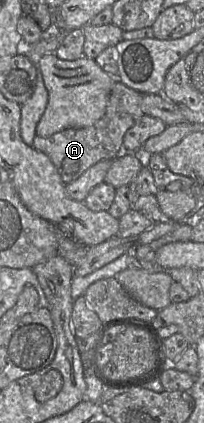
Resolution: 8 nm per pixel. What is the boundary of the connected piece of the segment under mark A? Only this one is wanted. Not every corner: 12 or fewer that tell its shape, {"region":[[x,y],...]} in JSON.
{"region":[[116,81],[105,114],[32,147],[71,183],[132,153],[125,133],[144,116],[140,92]]}

